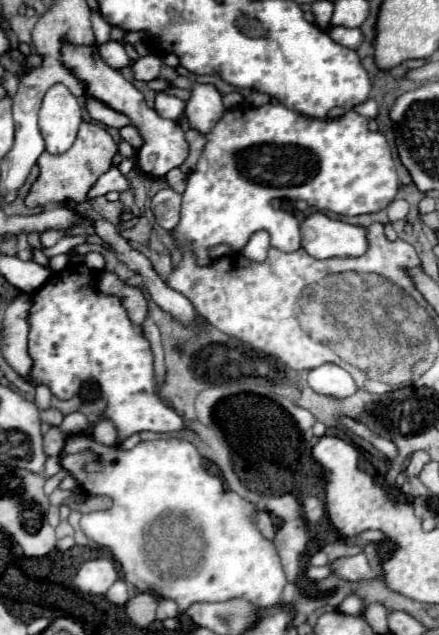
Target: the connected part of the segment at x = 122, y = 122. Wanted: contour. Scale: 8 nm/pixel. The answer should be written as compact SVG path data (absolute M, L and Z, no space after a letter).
M87 99L87 109L89 109L89 115L91 115L95 121L99 121L99 123L103 123L103 125L107 125L107 127L117 127L117 129L121 129L121 127L131 125L131 121L127 119L127 115L109 109L107 105L103 105L103 103L97 101L97 99Z

